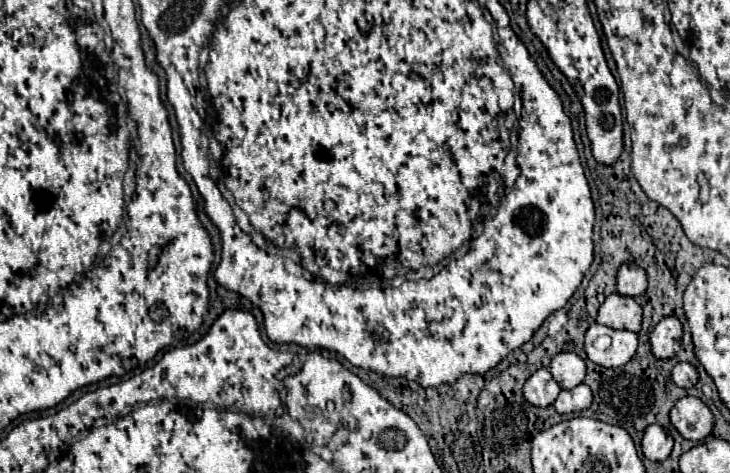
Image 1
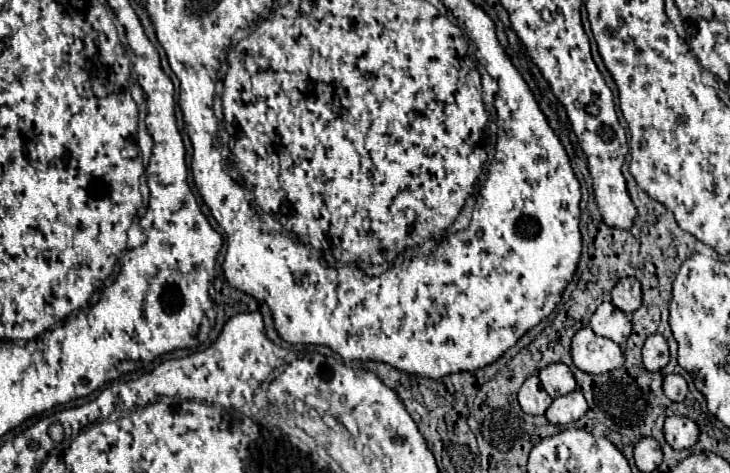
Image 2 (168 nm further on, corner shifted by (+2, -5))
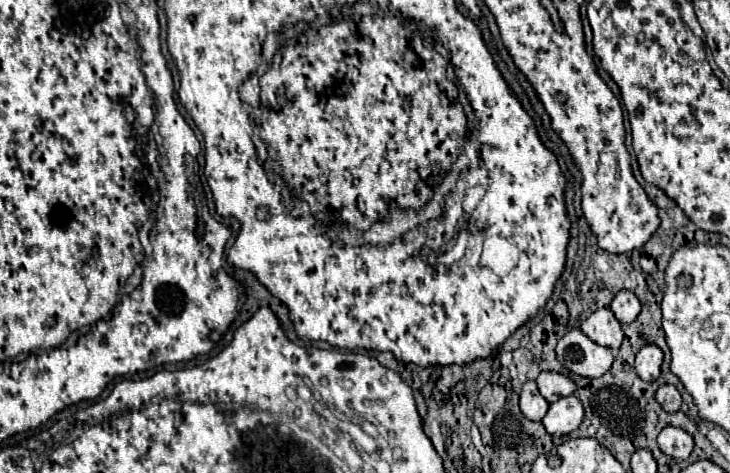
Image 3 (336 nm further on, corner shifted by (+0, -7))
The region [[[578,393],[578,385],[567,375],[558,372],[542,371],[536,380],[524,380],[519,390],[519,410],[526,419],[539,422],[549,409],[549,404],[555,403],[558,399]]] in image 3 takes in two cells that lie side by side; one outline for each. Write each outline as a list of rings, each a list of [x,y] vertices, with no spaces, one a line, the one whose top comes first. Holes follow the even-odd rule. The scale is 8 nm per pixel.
[[[542,371],[538,375],[536,383],[538,392],[549,404],[578,393],[578,385],[567,375],[558,372]]]
[[[524,380],[519,390],[519,410],[526,419],[539,422],[549,409],[549,403],[538,392],[536,380]]]

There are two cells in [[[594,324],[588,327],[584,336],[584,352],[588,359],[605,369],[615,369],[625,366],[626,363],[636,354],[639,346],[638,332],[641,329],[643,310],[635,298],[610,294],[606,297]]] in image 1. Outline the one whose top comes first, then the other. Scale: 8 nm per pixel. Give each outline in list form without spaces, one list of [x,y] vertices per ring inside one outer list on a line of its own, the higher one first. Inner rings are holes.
[[[612,293],[606,297],[597,315],[595,321],[597,324],[638,334],[641,329],[643,310],[637,299]]]
[[[594,323],[586,330],[583,342],[583,350],[591,362],[605,369],[615,369],[625,366],[636,354],[639,336]]]

